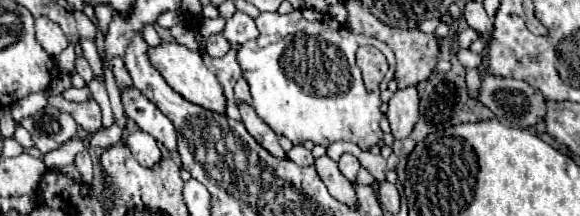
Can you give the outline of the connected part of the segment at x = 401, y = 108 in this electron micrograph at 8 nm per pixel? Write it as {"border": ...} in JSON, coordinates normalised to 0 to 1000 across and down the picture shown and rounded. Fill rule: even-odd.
{"border":[[[717,407],[683,417],[669,472],[666,546],[676,593],[679,639],[703,639],[721,556],[721,426]]]}

